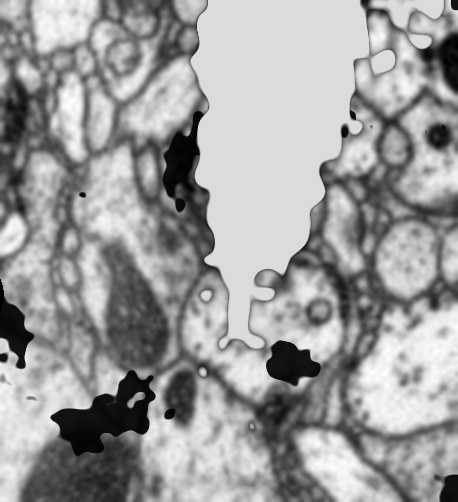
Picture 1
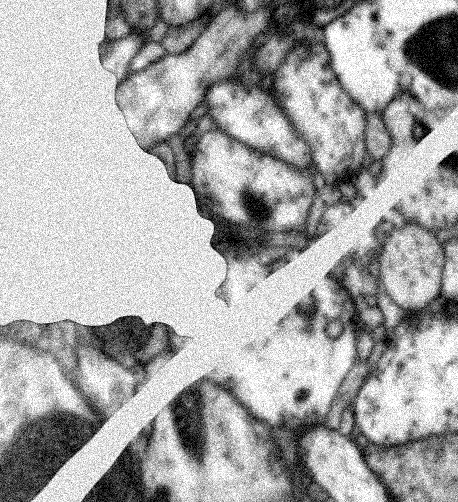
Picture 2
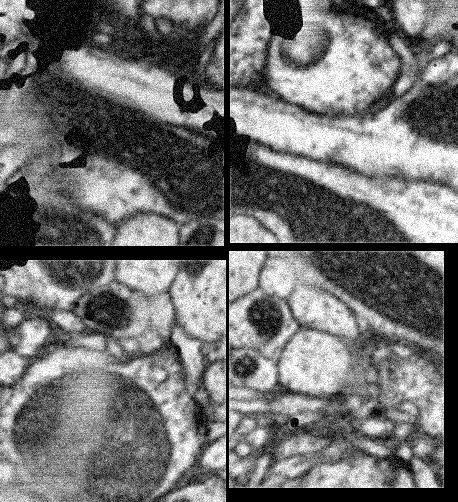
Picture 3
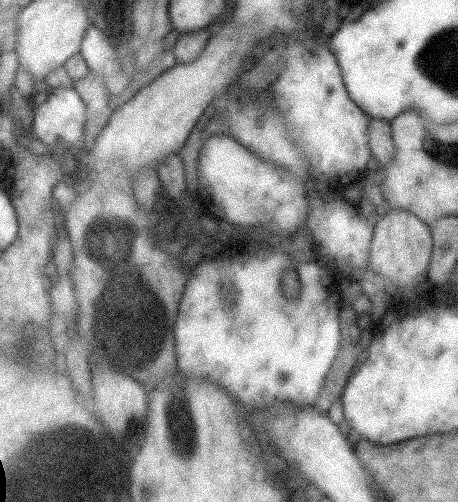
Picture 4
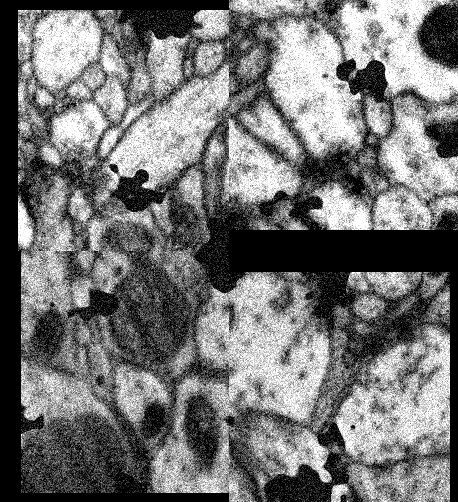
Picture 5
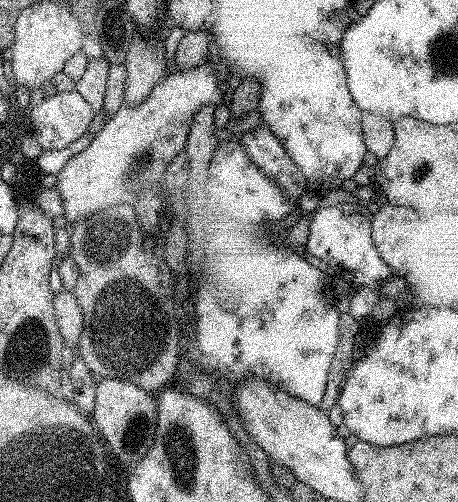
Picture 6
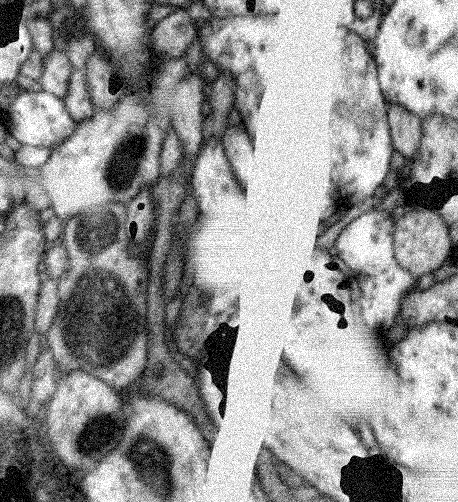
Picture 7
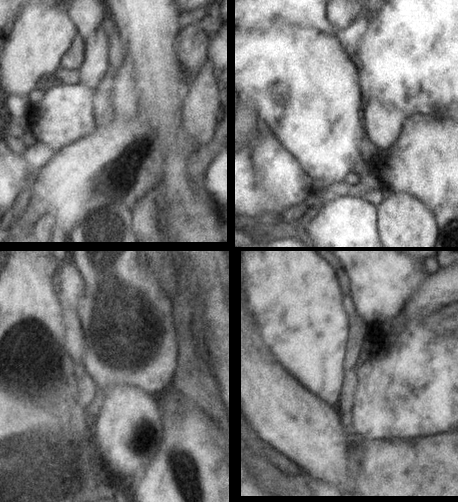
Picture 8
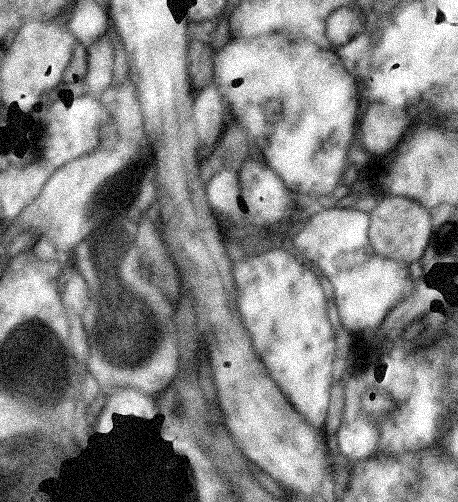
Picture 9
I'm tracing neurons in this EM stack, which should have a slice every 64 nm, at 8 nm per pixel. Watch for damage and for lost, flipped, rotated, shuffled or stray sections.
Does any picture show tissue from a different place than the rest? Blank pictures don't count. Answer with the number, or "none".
3

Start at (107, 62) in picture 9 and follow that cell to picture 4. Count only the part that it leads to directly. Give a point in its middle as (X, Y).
(97, 99)

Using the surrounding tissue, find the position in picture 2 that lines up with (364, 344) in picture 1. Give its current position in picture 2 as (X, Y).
(371, 359)

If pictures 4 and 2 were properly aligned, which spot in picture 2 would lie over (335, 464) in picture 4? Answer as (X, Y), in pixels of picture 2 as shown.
(345, 474)

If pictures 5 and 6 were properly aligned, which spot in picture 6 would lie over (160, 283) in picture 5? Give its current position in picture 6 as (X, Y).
(140, 293)

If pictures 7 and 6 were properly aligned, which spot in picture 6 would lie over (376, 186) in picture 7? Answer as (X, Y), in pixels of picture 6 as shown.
(343, 177)

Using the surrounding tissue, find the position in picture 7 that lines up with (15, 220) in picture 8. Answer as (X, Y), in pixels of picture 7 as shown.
(11, 216)

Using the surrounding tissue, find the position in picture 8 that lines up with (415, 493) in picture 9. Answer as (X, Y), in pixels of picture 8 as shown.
(430, 478)

